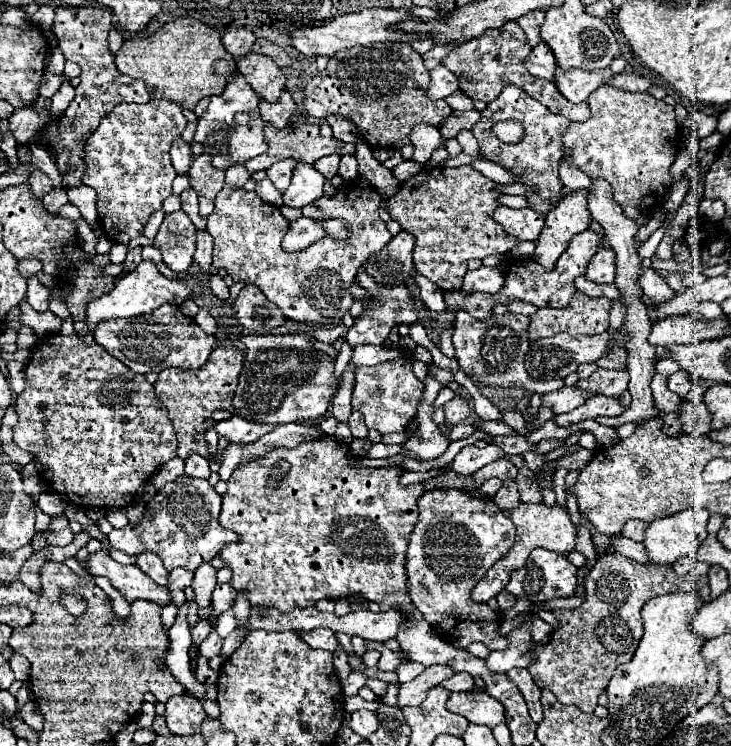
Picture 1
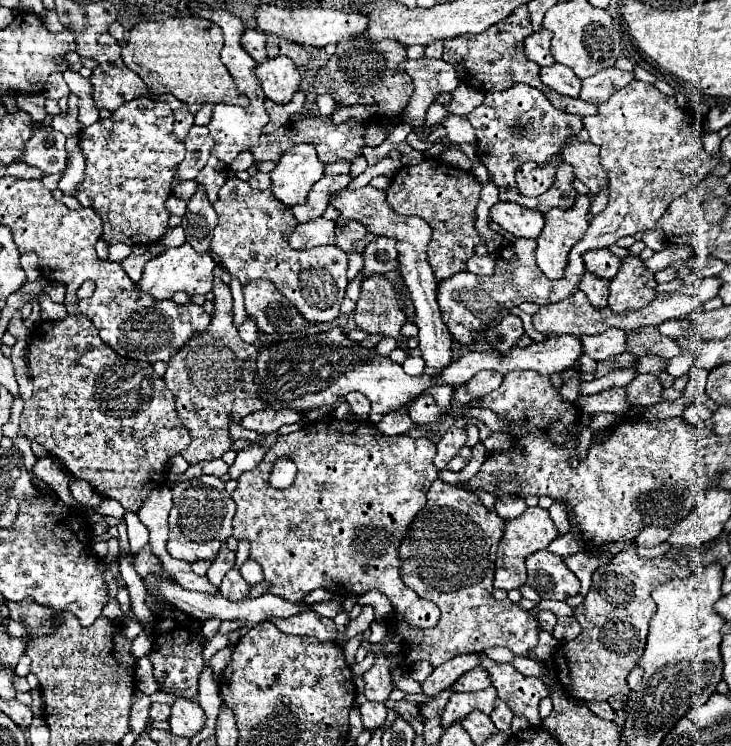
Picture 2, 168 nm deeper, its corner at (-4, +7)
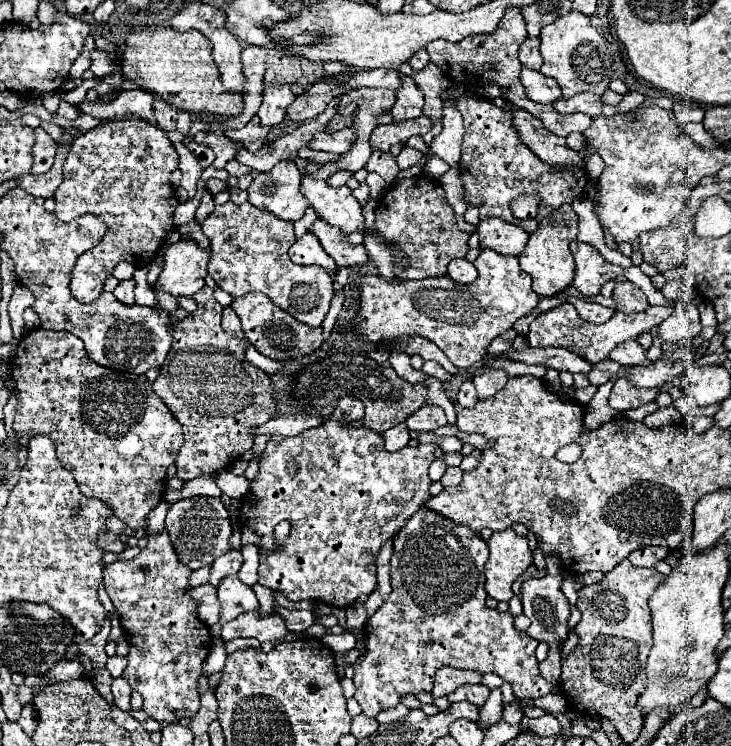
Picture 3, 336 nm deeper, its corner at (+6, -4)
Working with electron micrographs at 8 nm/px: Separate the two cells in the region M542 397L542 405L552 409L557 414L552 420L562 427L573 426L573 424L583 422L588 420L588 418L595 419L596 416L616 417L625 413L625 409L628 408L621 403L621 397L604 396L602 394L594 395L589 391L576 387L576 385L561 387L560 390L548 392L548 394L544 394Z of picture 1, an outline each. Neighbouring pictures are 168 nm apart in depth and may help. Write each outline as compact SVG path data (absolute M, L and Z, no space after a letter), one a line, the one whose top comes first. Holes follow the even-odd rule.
M564 386L555 392L548 392L542 397L542 405L552 409L557 415L572 412L589 400L594 394L574 386Z
M593 395L585 403L581 404L572 412L559 414L552 420L559 426L573 426L584 420L595 419L596 416L616 417L625 413L627 406L621 403L621 397Z

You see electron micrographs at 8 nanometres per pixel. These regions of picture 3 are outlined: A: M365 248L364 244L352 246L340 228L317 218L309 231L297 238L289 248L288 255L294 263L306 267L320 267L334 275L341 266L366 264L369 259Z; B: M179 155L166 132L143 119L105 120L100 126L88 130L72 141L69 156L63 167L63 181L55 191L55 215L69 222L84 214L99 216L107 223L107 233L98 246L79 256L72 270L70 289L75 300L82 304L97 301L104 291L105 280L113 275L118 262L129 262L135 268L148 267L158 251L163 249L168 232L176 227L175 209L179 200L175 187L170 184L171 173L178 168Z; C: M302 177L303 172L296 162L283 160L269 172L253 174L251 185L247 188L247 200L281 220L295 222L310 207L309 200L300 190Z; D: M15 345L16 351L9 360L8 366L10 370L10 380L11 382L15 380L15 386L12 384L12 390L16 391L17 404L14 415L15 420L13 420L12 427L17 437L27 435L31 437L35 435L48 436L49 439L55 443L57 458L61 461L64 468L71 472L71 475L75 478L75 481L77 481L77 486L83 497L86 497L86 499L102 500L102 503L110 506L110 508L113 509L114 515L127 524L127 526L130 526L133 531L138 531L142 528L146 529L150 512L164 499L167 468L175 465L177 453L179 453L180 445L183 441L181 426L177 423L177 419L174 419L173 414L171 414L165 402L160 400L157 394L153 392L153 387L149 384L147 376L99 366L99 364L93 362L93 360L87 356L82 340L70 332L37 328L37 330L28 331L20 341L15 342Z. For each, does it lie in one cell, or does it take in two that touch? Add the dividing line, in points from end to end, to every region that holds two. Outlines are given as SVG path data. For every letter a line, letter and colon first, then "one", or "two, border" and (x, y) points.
A: two, border (308, 232), (310, 231), (317, 238), (324, 251), (339, 267)
B: one
C: one
D: one

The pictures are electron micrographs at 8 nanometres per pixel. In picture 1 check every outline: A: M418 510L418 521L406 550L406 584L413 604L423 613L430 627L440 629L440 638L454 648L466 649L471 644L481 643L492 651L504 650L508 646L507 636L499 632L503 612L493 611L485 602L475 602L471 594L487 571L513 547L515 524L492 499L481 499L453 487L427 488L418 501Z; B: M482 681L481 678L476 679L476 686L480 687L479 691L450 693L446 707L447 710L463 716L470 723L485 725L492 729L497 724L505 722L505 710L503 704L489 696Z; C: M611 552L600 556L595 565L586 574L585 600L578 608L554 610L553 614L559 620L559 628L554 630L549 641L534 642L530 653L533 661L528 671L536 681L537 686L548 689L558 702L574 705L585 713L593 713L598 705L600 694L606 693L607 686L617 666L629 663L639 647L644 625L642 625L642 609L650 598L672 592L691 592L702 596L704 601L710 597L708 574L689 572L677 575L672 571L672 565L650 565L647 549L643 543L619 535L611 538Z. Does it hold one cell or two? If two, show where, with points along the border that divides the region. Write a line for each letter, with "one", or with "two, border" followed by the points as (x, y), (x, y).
A: one
B: one
C: two, border (611, 552), (626, 555), (649, 565)

